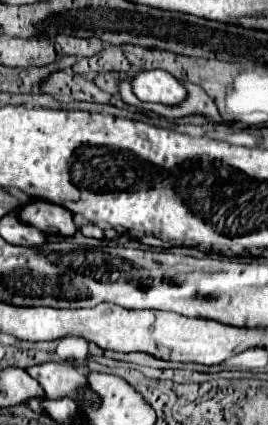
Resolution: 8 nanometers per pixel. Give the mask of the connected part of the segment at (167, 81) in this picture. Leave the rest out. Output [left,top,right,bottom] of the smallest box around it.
[131,69,185,105]

